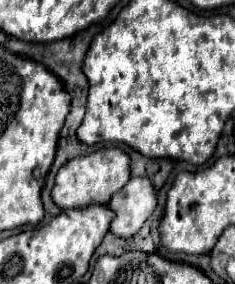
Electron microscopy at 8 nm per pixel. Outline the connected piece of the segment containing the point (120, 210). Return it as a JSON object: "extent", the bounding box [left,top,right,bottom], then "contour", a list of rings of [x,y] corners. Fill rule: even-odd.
{"extent":[108,178,156,238],"contour":[[[130,178],[122,192],[112,196],[108,208],[116,214],[110,232],[132,238],[156,208],[156,190],[148,178]]]}

